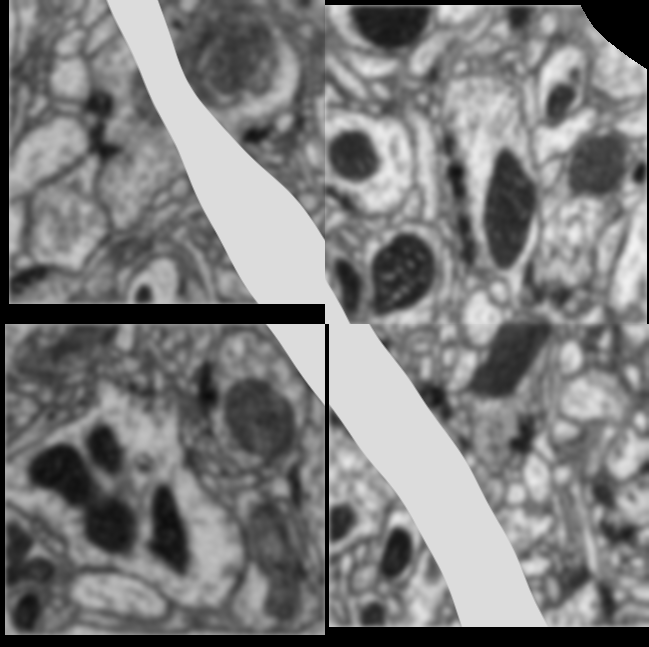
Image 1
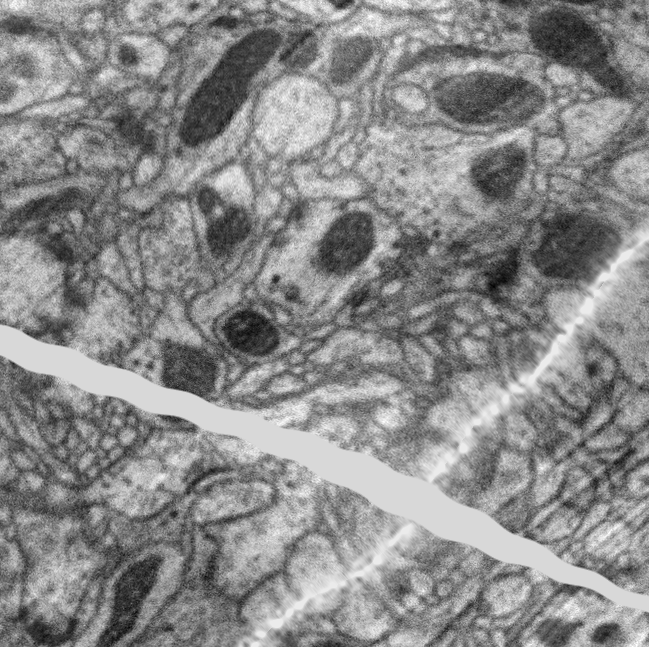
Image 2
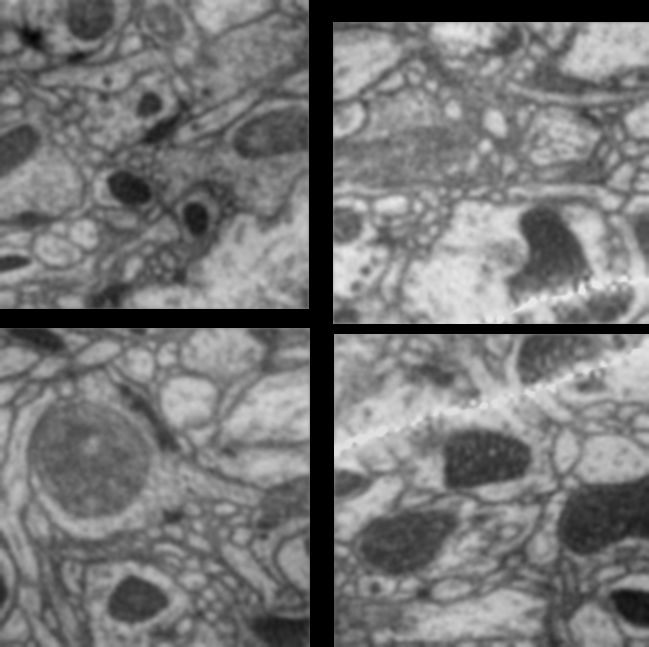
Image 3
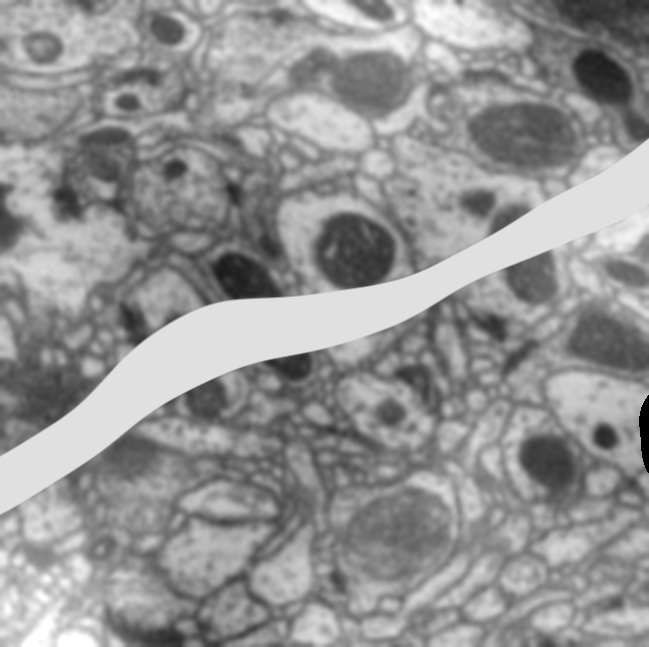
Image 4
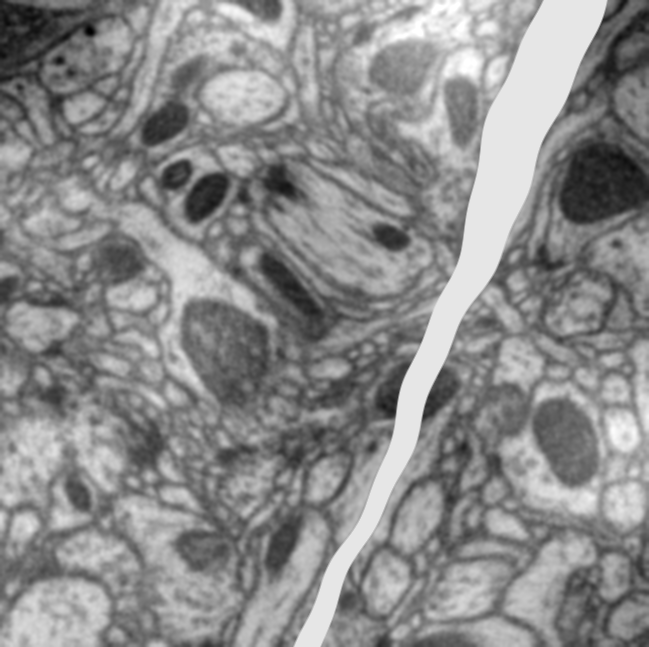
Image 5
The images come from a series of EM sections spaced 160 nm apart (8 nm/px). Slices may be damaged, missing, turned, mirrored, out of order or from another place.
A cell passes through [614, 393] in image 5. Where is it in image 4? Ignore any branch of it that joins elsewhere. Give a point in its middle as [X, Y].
[523, 574]

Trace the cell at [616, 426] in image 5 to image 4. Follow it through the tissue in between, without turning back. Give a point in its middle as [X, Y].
[488, 604]

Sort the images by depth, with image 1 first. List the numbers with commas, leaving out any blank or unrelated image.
1, 3, 4, 2, 5

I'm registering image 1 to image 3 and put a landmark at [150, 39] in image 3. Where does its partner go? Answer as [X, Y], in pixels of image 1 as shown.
[276, 508]

